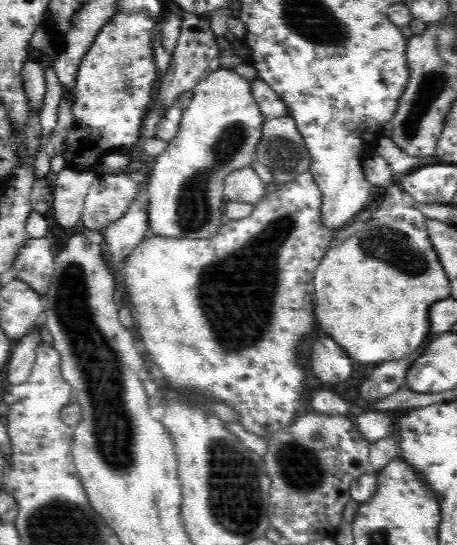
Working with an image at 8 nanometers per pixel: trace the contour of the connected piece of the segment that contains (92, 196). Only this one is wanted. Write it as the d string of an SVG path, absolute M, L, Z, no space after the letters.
M125 173L99 175L97 181L89 187L85 197L82 213L83 225L88 228L104 228L117 221L130 206L130 203L139 195L140 183L131 180Z

